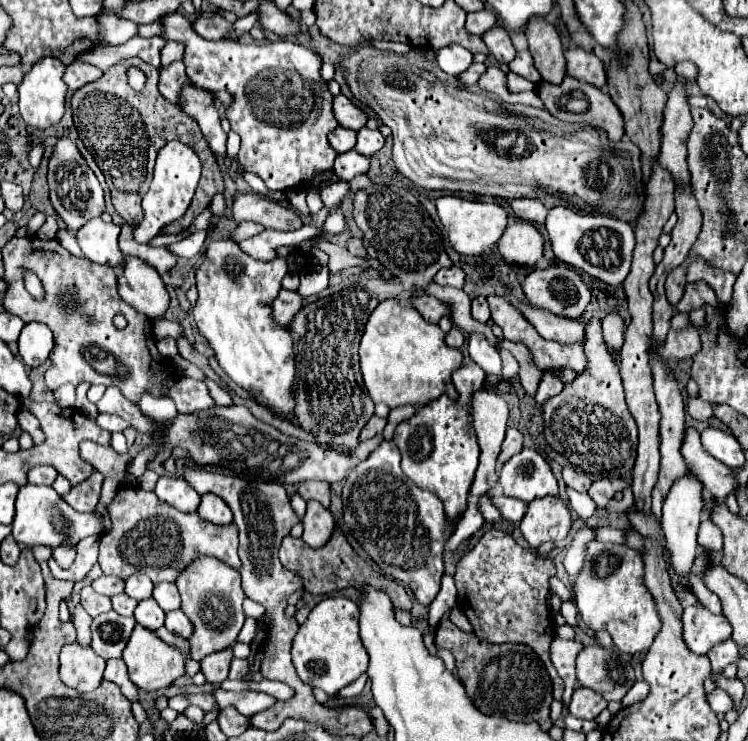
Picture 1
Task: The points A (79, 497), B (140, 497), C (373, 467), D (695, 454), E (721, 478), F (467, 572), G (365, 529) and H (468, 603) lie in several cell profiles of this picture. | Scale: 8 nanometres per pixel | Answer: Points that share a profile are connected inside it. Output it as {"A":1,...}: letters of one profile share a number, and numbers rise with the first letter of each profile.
{"A":1,"B":2,"C":3,"D":4,"E":4,"F":5,"G":3,"H":5}

